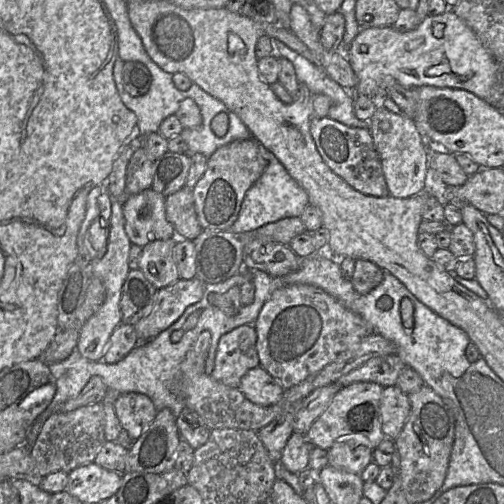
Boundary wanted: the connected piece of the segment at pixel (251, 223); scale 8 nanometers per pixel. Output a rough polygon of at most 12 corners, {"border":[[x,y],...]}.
{"border":[[262,144],[267,166],[229,229],[249,232],[300,217],[306,191]]}

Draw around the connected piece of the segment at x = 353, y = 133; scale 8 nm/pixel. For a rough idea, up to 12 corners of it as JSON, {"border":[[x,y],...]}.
{"border":[[313,117],[325,163],[366,195],[389,195],[369,128]]}

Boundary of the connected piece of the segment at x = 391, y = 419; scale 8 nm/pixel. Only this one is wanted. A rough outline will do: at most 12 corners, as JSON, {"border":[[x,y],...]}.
{"border":[[383,387],[381,429],[395,440],[411,412],[408,395]]}

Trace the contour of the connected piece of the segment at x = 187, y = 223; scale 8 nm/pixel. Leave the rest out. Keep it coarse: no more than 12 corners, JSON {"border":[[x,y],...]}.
{"border":[[192,189],[166,197],[165,213],[177,239],[203,231]]}

